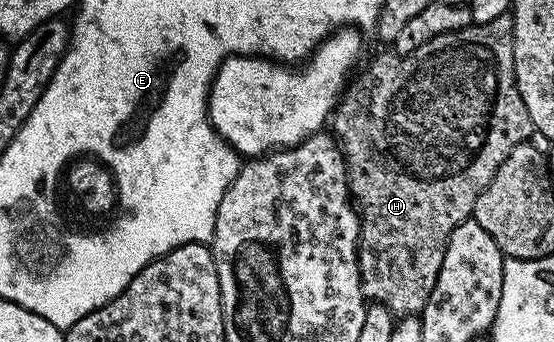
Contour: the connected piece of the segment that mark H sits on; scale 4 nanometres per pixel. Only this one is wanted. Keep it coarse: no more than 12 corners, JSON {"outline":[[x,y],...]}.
{"outline":[[514,34],[349,81],[362,295],[418,316],[529,141]]}

